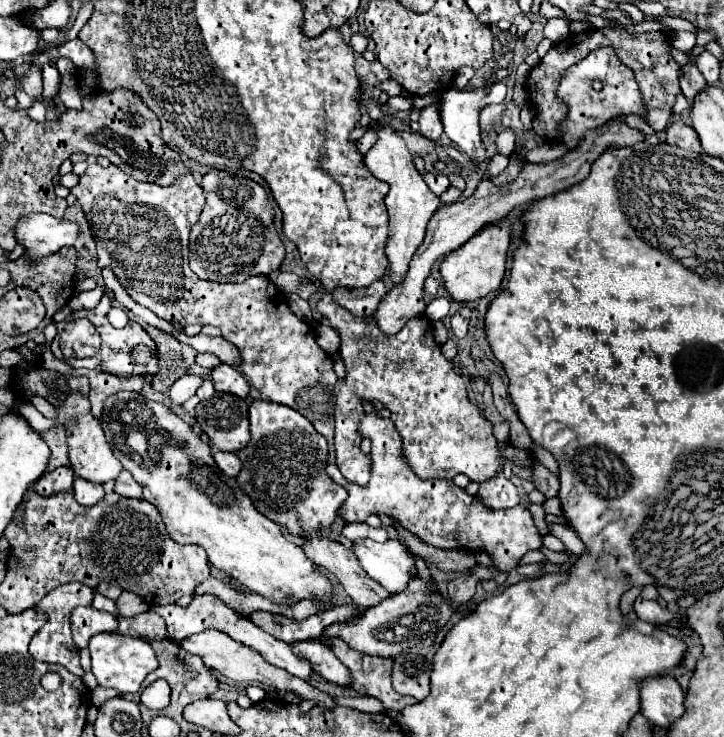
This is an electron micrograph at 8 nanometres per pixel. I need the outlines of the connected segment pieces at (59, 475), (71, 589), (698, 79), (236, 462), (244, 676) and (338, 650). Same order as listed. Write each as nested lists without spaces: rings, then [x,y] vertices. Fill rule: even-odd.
[[[59,466],[55,470],[45,472],[33,486],[33,490],[41,496],[51,496],[57,492],[71,492],[73,490],[75,474],[69,466]]]
[[[71,582],[71,584],[63,584],[63,586],[57,586],[55,590],[51,590],[41,602],[35,604],[35,610],[43,612],[47,616],[47,622],[43,624],[43,628],[37,632],[35,640],[31,640],[29,644],[29,650],[35,658],[39,658],[41,662],[49,662],[49,664],[61,664],[65,666],[69,672],[77,674],[77,676],[83,676],[83,668],[81,668],[81,662],[79,662],[79,650],[77,646],[73,644],[73,638],[71,638],[71,626],[69,626],[69,616],[71,616],[71,610],[75,606],[91,606],[93,602],[93,590],[89,586],[83,586],[81,582]]]
[[[689,56],[689,66],[681,68],[681,92],[687,98],[689,106],[695,98],[695,94],[699,94],[699,90],[703,90],[703,86],[707,86],[705,78],[699,74],[697,66],[695,66],[695,58]]]
[[[215,452],[215,462],[217,466],[227,474],[227,476],[237,476],[239,470],[241,470],[241,460],[231,454],[231,452]]]
[[[205,630],[205,632],[199,632],[199,634],[191,634],[187,638],[183,638],[183,642],[179,642],[179,646],[183,646],[183,650],[187,650],[189,654],[195,654],[195,656],[201,656],[203,662],[211,668],[211,670],[217,670],[221,672],[223,676],[227,676],[229,680],[237,682],[237,684],[263,684],[267,688],[273,688],[273,690],[289,690],[289,692],[295,692],[299,694],[303,700],[315,700],[319,706],[325,706],[325,708],[333,708],[335,702],[333,702],[333,696],[331,694],[325,694],[325,692],[319,692],[317,688],[309,686],[305,680],[301,678],[295,678],[291,674],[287,674],[285,670],[279,670],[277,666],[271,666],[269,662],[265,662],[259,654],[255,654],[255,650],[231,640],[227,634],[219,632],[219,630]]]
[[[333,640],[329,648],[347,666],[347,670],[351,670],[351,686],[349,686],[351,690],[357,690],[359,694],[365,694],[365,696],[379,698],[386,711],[400,711],[405,706],[417,704],[415,698],[401,696],[393,690],[391,686],[393,660],[391,658],[355,652],[341,640]]]

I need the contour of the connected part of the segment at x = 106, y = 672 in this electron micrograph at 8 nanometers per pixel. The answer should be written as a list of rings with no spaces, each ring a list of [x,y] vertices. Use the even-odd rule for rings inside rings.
[[[117,632],[95,634],[89,642],[89,652],[91,652],[91,660],[93,660],[91,672],[95,674],[99,686],[115,688],[121,694],[139,692],[141,682],[147,678],[149,672],[153,672],[157,668],[155,652],[153,652],[153,648],[147,640],[123,636],[123,634],[117,634]]]

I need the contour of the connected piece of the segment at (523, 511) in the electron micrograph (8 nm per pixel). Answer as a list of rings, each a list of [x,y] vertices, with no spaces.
[[[365,414],[359,422],[359,434],[371,440],[371,480],[367,486],[347,482],[335,464],[331,450],[327,462],[327,474],[331,474],[331,478],[349,494],[339,510],[339,516],[345,522],[365,522],[365,518],[371,514],[387,514],[397,518],[405,530],[429,546],[443,550],[487,550],[487,554],[493,556],[495,566],[503,572],[515,568],[529,550],[541,548],[541,536],[527,508],[513,506],[509,510],[489,510],[477,496],[469,496],[451,480],[419,478],[401,454],[401,438],[389,418]]]

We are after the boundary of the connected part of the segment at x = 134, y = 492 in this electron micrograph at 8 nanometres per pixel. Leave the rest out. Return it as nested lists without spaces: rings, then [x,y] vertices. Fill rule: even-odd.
[[[123,470],[115,480],[115,492],[127,498],[141,498],[141,486],[131,478],[127,470]]]

